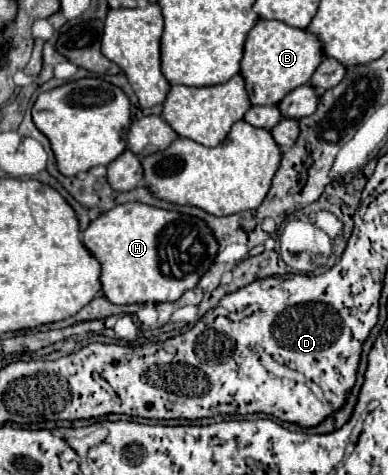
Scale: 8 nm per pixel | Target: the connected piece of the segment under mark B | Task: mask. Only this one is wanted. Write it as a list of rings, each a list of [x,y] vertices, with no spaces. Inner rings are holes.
[[[258,20],[246,36],[244,56],[240,60],[240,76],[244,78],[250,104],[278,104],[288,92],[310,82],[320,60],[320,44],[308,32],[278,20]]]

